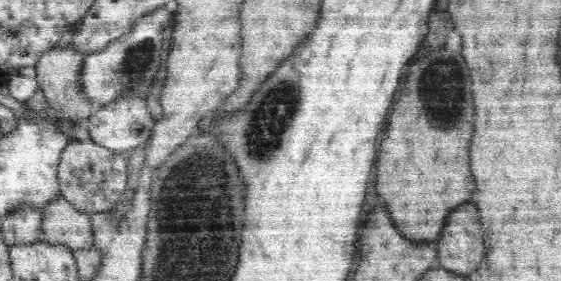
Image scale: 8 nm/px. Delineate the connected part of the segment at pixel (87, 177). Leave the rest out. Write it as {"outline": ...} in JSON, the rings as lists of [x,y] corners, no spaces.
{"outline":[[[73,141],[61,152],[57,170],[61,195],[86,214],[109,212],[124,195],[128,181],[127,156],[90,141]]]}

